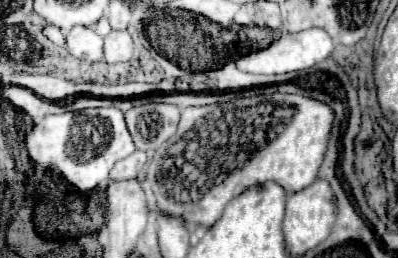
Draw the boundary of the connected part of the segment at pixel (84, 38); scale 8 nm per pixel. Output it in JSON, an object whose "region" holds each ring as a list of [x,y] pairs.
{"region":[[[76,26],[66,34],[66,48],[68,52],[72,52],[72,56],[86,60],[86,62],[102,62],[104,58],[104,48],[102,48],[102,40],[98,42],[96,34],[92,28],[84,28],[84,26]]]}

